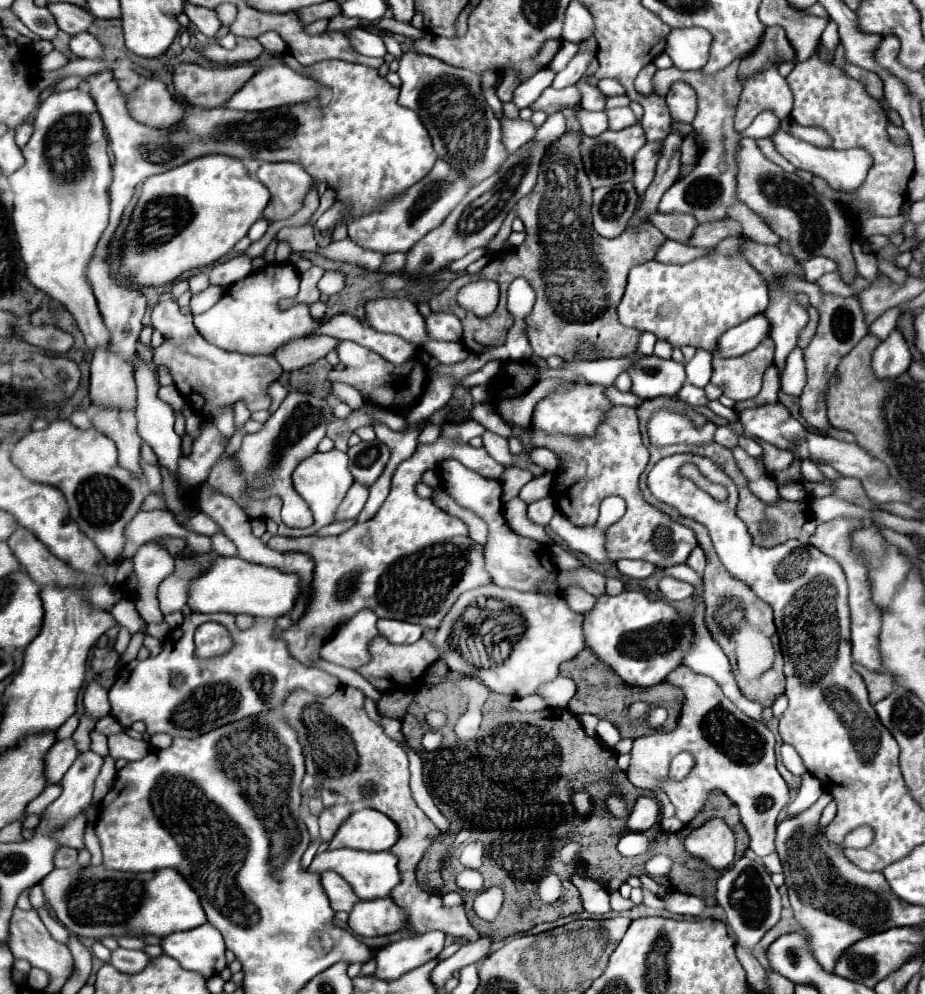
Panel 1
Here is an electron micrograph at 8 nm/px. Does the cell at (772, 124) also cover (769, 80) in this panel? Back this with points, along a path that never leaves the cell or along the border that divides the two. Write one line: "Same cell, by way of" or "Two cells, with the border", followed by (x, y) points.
Two cells, with the border (739, 132), (744, 132), (753, 123), (753, 120), (765, 110), (774, 113), (777, 116), (777, 118), (781, 121)

